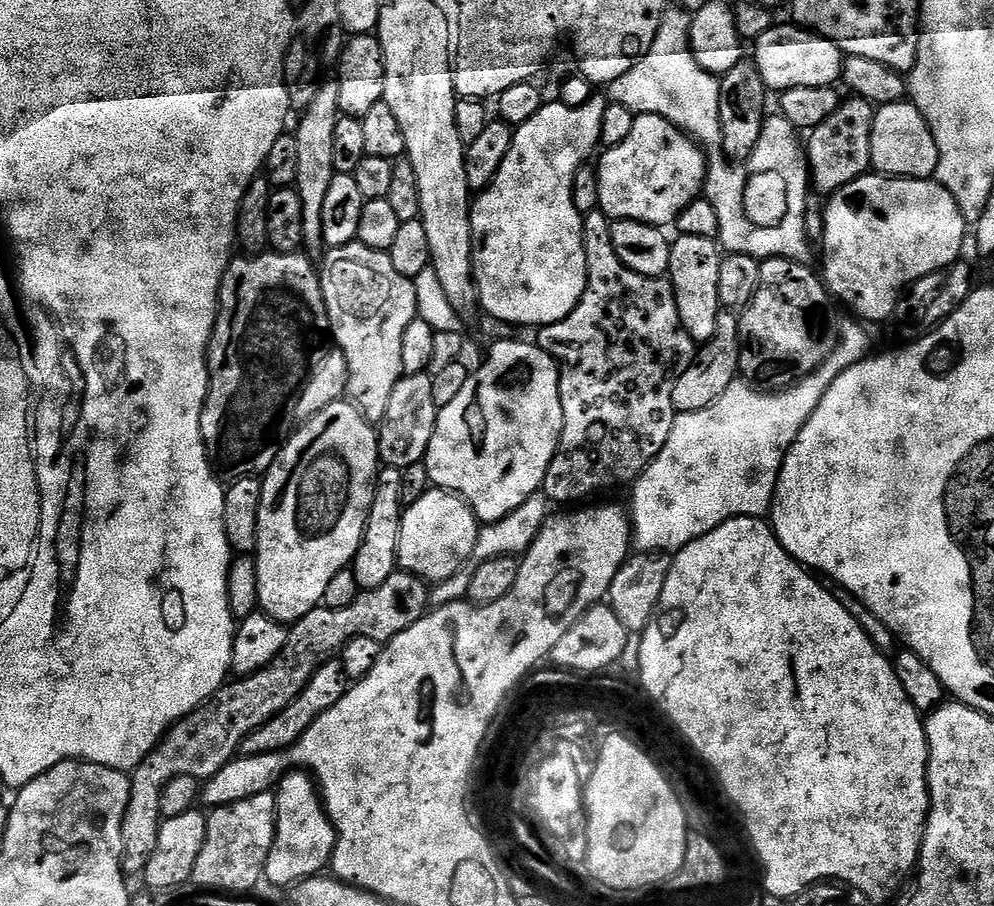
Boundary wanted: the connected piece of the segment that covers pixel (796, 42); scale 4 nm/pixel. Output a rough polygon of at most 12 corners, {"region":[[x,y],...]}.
{"region":[[777,23],[754,42],[764,85],[833,87],[845,55],[824,36]]}

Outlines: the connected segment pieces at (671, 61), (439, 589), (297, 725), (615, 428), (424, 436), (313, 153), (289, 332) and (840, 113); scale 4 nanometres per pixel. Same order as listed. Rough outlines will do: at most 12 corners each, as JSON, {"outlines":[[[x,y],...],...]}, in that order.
{"outlines":[[[669,7],[611,103],[666,118],[709,153],[720,82],[698,66],[692,17]],[[539,495],[485,523],[466,562],[431,589],[431,607],[463,601],[482,562],[527,552],[546,519]],[[339,658],[266,726],[245,738],[239,755],[283,752],[314,726],[349,687]],[[584,216],[588,281],[539,329],[564,425],[543,495],[631,485],[698,351],[672,282]],[[428,372],[401,376],[378,421],[381,461],[428,455],[440,407]],[[338,79],[321,83],[299,113],[302,234],[325,251],[322,206],[338,175],[330,146],[341,115]],[[303,251],[220,280],[200,433],[263,477],[328,318]],[[860,96],[806,136],[824,198],[869,175],[876,108]]]}

